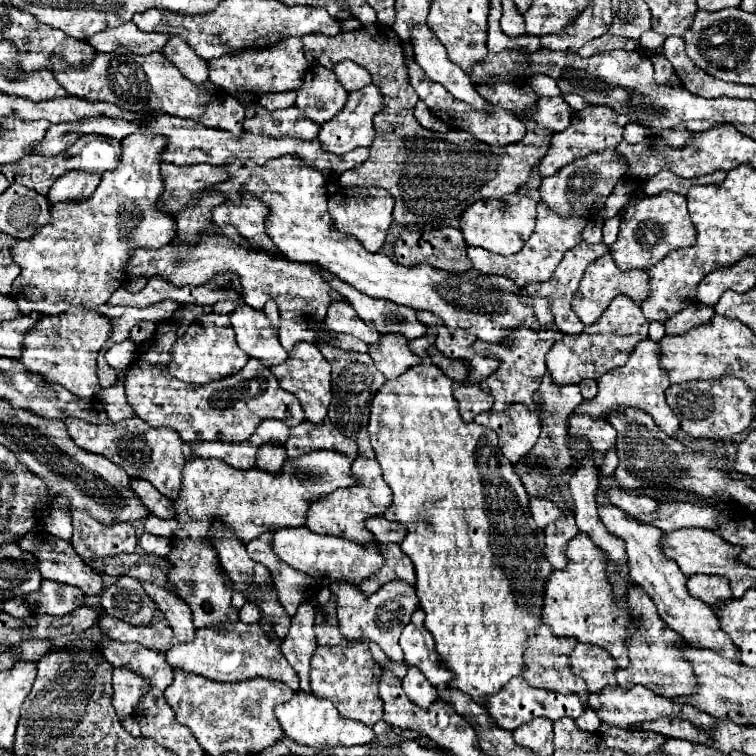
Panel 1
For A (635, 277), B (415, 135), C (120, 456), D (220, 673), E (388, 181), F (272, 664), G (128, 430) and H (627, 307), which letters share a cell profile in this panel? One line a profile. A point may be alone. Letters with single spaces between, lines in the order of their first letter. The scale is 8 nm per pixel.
A
B E
C G
D F
H

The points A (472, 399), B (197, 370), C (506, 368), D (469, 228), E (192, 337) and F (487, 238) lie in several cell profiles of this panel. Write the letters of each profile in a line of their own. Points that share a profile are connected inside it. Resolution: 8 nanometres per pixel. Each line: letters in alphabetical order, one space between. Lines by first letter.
A
B E
C
D F

